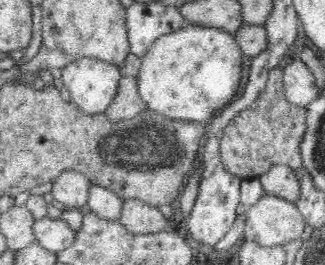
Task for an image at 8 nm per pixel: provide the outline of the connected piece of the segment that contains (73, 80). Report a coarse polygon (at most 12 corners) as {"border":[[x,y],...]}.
{"border":[[81,58],[61,71],[83,114],[105,113],[116,99],[118,65]]}

